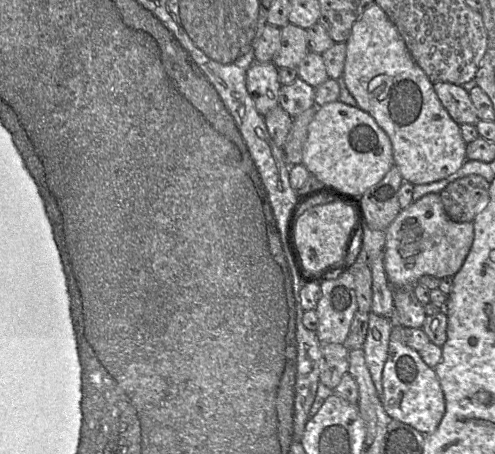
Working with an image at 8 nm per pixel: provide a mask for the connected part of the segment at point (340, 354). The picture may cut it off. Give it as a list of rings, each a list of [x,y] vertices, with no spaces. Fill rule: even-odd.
[[[320,343],[320,351],[320,383],[334,390],[349,371],[350,349],[345,344]]]

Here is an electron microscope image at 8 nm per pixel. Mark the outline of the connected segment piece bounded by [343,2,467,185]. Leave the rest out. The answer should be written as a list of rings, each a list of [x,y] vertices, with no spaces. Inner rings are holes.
[[[375,2],[370,4],[352,27],[346,42],[343,78],[358,106],[369,113],[388,135],[393,151],[394,165],[404,182],[413,185],[428,184],[447,178],[458,171],[466,158],[466,145],[456,123],[440,102],[433,83],[413,60],[404,39],[384,10]]]

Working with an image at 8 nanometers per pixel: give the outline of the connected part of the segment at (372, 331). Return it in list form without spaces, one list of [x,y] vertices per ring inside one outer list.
[[[369,312],[368,330],[363,345],[363,351],[367,367],[371,374],[371,378],[381,400],[383,395],[383,369],[388,358],[390,335],[392,332],[392,328],[393,322],[390,317],[381,316],[375,314],[374,312]]]

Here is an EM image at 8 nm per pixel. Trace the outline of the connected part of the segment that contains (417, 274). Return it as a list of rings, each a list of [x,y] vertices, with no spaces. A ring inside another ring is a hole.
[[[428,193],[402,209],[385,231],[386,243],[383,262],[388,281],[392,287],[414,286],[419,278],[429,274],[440,279],[453,277],[462,267],[473,243],[473,222],[453,221],[446,213],[440,193]]]

